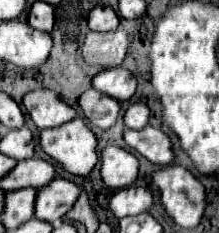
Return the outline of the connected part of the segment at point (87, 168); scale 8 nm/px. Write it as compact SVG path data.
M81 117L53 129L43 129L39 145L73 175L89 175L99 161L97 135Z

